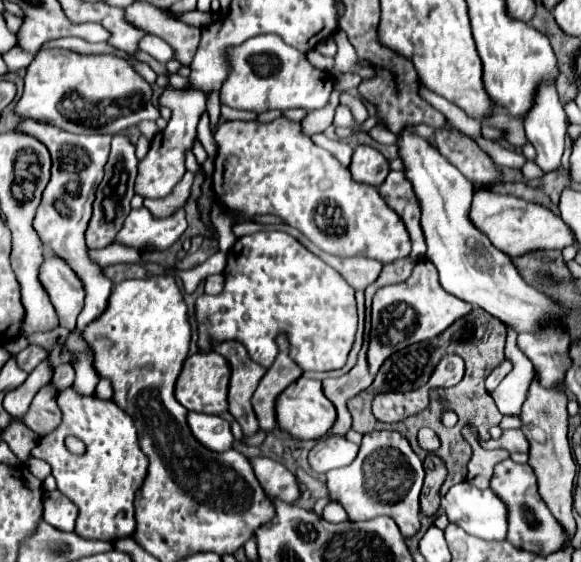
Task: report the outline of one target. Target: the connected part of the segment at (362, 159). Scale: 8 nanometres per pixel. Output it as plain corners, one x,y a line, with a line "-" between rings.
357,146
349,170
353,174
353,180
379,186
389,174
389,160
371,146

